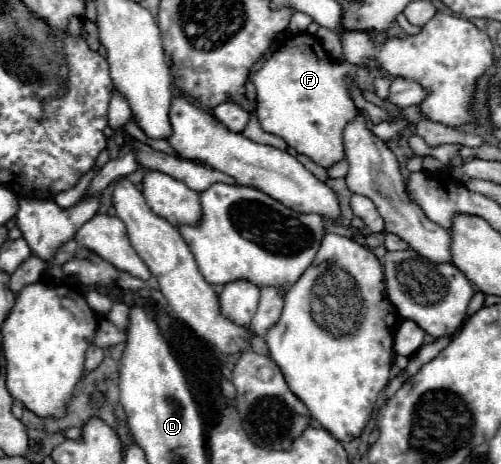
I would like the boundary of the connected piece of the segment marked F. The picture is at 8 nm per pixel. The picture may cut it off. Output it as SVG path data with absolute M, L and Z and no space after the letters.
M310 34L288 38L266 64L250 74L256 88L256 110L262 130L280 136L298 154L330 168L344 158L344 128L358 116L350 86L356 82L356 66L334 62L322 44Z

